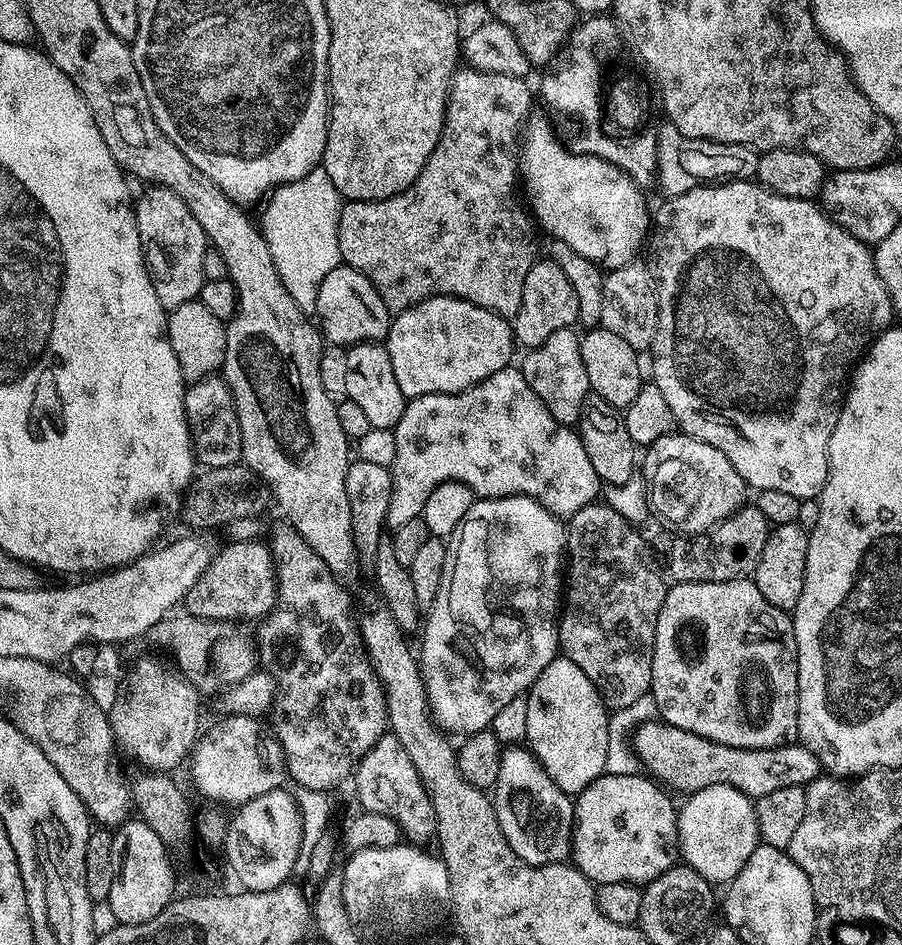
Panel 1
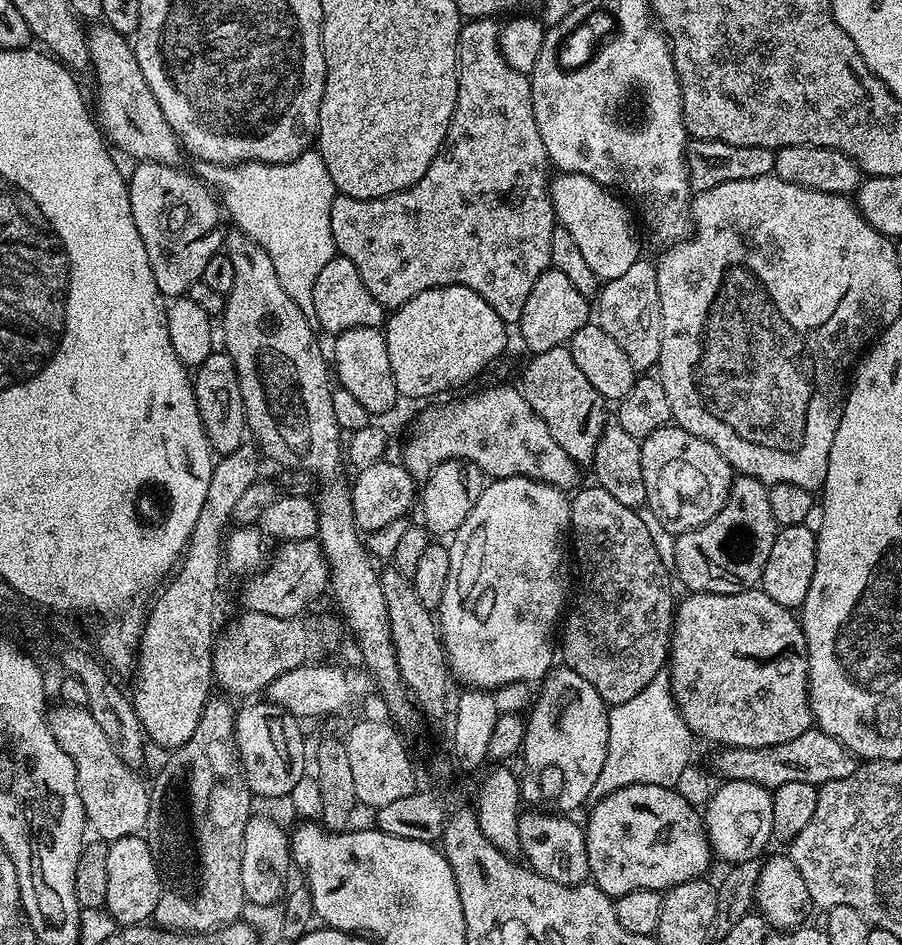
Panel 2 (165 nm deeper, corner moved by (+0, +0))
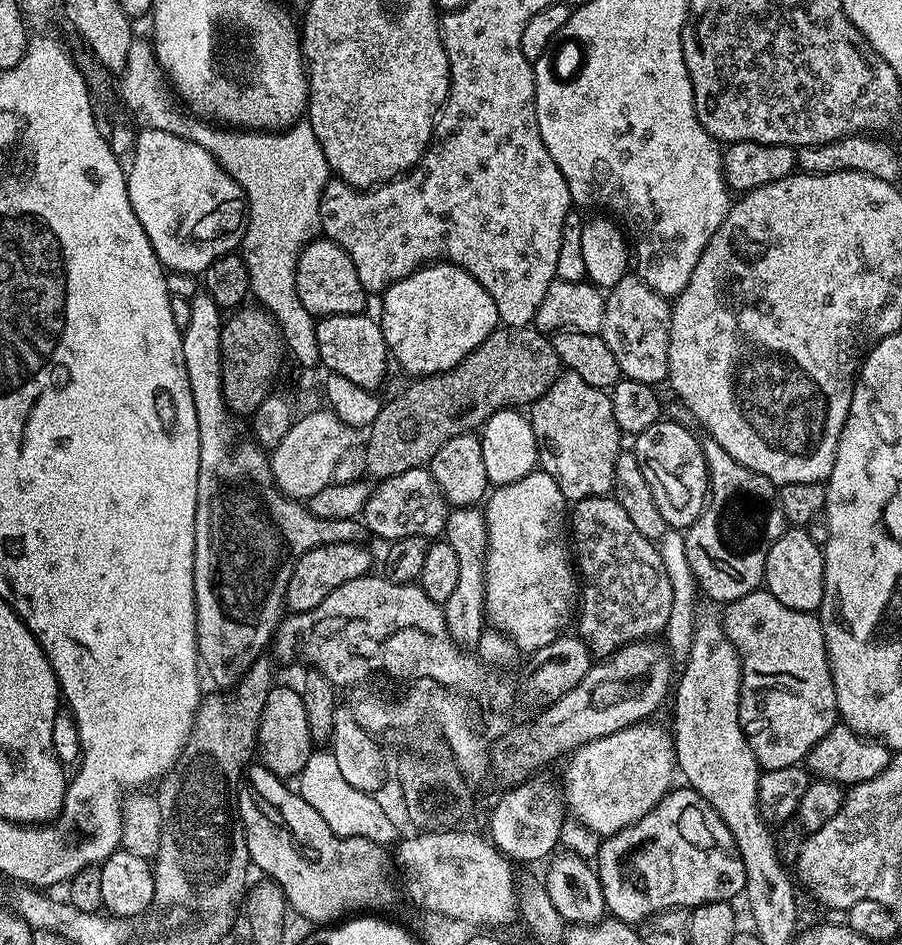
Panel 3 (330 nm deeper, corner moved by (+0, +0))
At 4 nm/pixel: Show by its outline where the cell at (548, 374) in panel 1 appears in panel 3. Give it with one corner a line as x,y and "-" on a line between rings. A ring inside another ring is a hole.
564,370
530,408
534,438
539,452
539,467
562,490
565,501
607,497
613,491
616,459
622,450
622,433
614,422
612,397
603,388
582,382
578,374

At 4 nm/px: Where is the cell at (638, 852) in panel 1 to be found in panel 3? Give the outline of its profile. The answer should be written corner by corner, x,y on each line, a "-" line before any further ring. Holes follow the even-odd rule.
679,786
673,787
665,793
664,797
644,817
640,817
632,824
626,825
624,829
618,830
612,836
603,837
594,859
594,867
596,869
596,877
599,878
600,885
602,886
605,909
615,919
623,920
624,923
633,926
639,925
640,921
648,916
652,916
655,912
660,912
663,908
691,910
700,904
709,904
710,902
718,902
719,900
735,901
735,896
739,897
743,893
744,883
746,882
742,858
738,854
738,846
734,842
730,830
726,830
726,822
722,822
722,818
714,810
714,806
710,806
710,802
706,802
706,798
702,798
694,789
687,786
681,786
681,788

